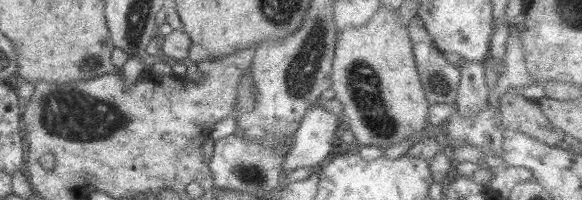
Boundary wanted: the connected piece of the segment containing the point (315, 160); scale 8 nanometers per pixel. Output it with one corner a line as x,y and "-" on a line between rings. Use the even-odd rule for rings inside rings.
323,104
311,106
299,128
294,132
292,146
284,158
284,176
296,168
318,169
318,164
329,156
334,144
337,117
327,112

